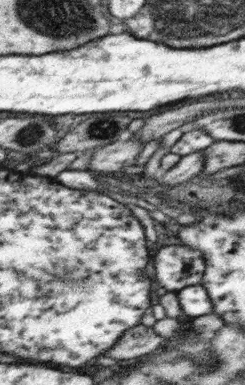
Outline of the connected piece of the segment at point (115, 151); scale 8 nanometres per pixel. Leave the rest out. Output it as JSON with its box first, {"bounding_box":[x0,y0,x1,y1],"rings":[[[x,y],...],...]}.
{"bounding_box":[87,137,143,174],"rings":[[[134,137],[97,147],[91,154],[87,170],[95,174],[122,171],[133,165],[143,147],[143,142]]]}

